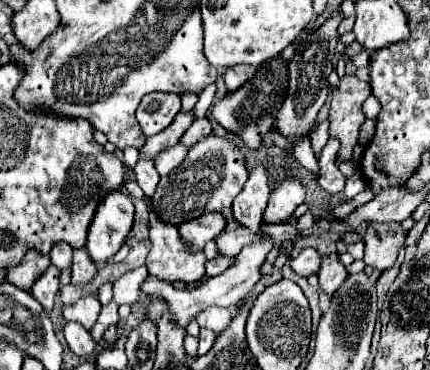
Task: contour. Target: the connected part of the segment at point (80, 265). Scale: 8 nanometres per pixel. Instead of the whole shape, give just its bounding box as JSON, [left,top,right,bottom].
[72,250,96,284]

